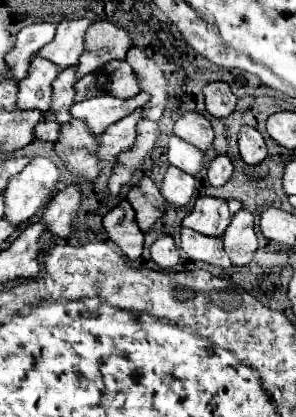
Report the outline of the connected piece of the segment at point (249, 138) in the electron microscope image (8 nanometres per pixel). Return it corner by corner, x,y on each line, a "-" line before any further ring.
242,126
240,128
238,146
240,146
240,156
246,164
258,164
268,154
262,134
252,126

